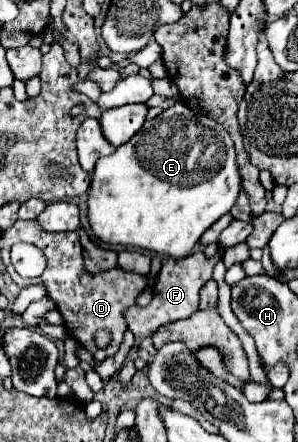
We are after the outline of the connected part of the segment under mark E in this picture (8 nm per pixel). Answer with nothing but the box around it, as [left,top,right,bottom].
[87,103,241,259]

